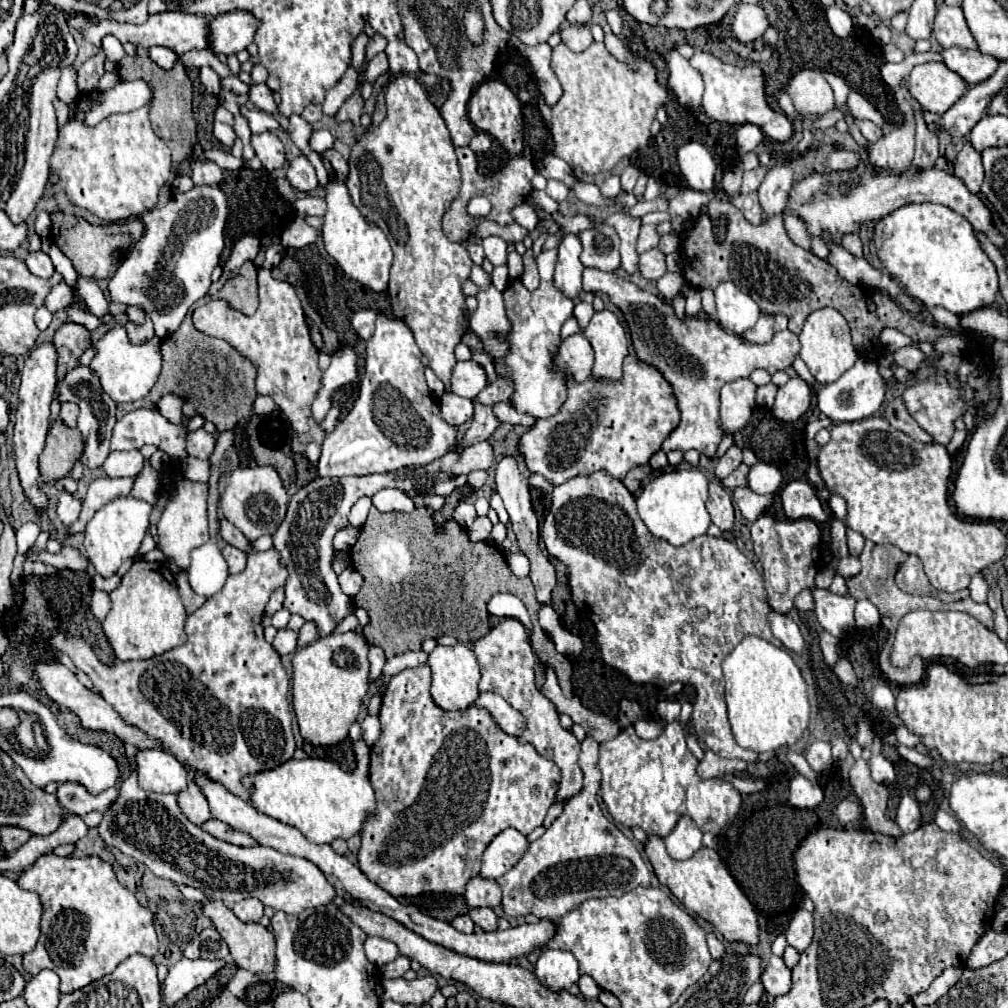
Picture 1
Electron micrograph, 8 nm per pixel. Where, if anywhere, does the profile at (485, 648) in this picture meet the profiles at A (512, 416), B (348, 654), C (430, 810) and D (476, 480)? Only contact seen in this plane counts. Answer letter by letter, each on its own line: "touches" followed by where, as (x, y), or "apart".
A: apart
B: apart
C: touches (546, 758)
D: apart

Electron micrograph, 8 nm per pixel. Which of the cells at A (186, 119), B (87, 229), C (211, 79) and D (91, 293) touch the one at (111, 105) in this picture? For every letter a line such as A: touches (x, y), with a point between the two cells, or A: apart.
A: touches (144, 82)
B: apart
C: apart
D: apart

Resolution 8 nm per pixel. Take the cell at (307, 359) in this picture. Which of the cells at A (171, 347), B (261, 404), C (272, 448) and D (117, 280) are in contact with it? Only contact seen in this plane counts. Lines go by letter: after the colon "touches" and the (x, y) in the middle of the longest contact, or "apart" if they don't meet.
A: touches (231, 345)
B: touches (271, 399)
C: touches (288, 420)
D: touches (197, 304)

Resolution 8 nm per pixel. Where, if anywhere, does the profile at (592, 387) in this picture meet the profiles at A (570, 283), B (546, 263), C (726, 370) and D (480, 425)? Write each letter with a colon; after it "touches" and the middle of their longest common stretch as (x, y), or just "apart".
A: apart
B: touches (560, 407)
C: touches (672, 392)
D: apart

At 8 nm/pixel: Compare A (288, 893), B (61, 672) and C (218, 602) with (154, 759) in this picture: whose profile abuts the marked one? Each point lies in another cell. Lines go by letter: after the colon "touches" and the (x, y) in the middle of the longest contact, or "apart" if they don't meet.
A: touches (149, 790)
B: touches (149, 748)
C: touches (175, 756)

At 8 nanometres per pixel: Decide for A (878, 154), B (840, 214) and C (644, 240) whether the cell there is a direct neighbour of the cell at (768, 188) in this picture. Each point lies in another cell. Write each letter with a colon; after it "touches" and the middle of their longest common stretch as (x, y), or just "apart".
A: apart
B: touches (787, 197)
C: apart

